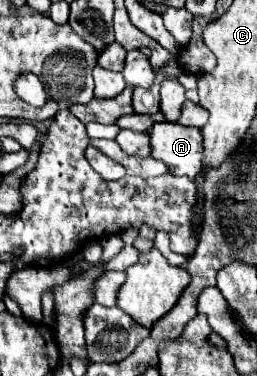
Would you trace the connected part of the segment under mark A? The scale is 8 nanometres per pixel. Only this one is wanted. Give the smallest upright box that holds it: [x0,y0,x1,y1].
[151,123,203,179]

